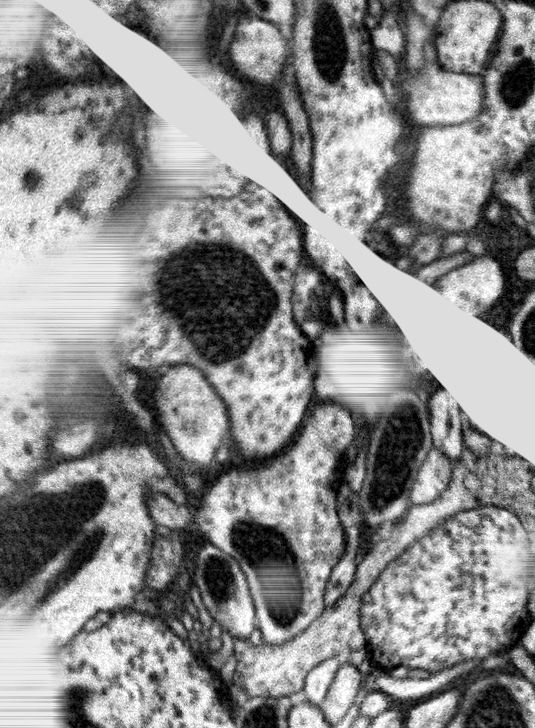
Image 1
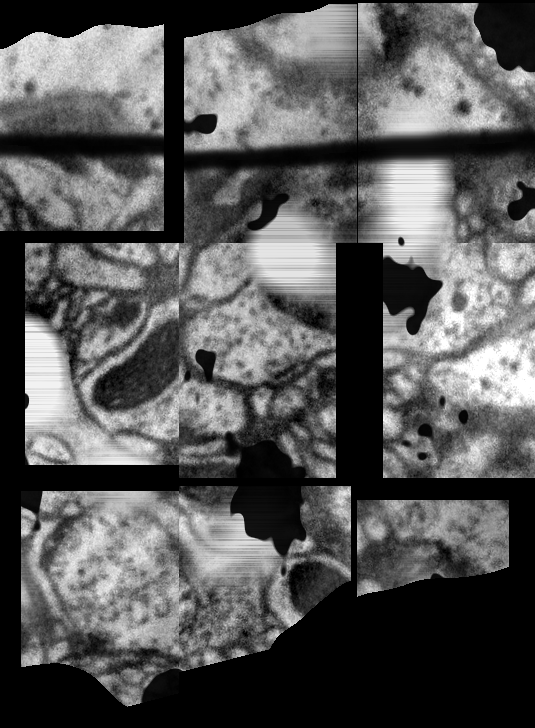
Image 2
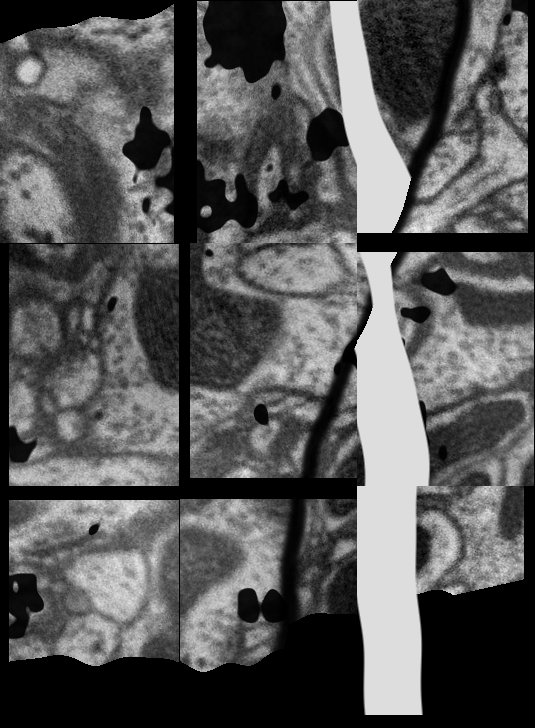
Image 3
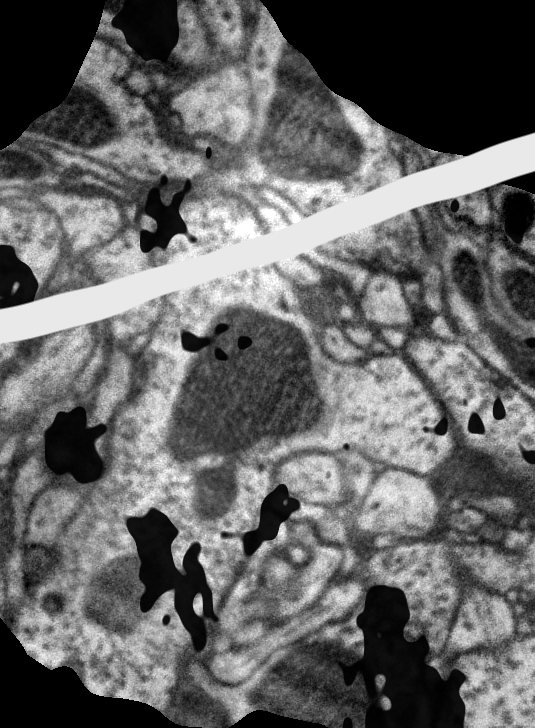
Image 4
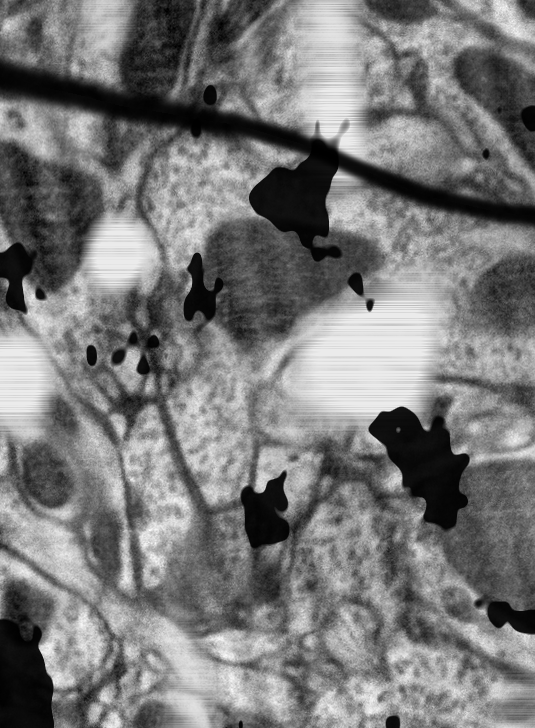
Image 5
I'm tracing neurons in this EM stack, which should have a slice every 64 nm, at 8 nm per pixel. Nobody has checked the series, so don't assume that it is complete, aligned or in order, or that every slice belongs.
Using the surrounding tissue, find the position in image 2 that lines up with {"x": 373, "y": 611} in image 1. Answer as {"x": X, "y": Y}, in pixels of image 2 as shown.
{"x": 110, "y": 511}

